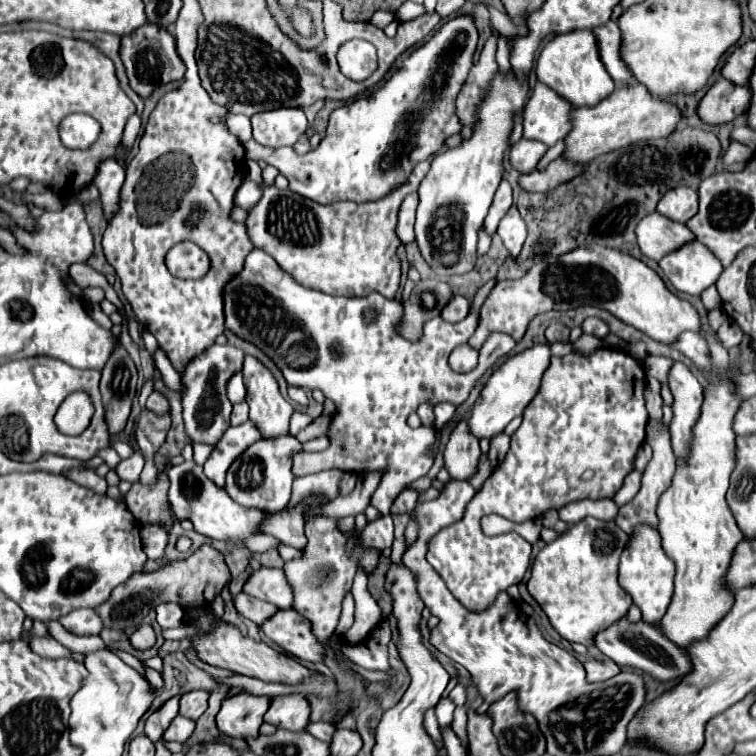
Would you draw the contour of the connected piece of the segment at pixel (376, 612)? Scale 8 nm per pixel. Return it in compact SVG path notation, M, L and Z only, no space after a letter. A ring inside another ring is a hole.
M363 571L357 573L351 593L355 597L355 623L345 633L345 639L349 643L359 643L383 619L383 611L373 599L373 595L367 591L367 575L363 575Z

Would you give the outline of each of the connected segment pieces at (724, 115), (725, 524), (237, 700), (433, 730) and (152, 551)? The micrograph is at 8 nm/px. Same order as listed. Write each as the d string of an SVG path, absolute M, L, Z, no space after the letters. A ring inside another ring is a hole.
M719 79L699 103L699 117L709 125L731 123L747 113L751 105L751 89Z
M687 331L679 335L679 339L669 347L681 351L695 365L699 365L709 381L701 415L693 427L691 455L687 461L677 465L673 483L661 495L657 509L663 549L677 565L675 593L667 613L661 619L661 629L673 643L687 649L693 641L705 639L735 603L735 595L727 587L727 569L731 565L737 543L745 535L737 527L735 517L727 507L725 493L729 487L729 475L735 467L735 433L731 425L741 399L733 395L731 377L735 371L727 371L725 381L721 385L713 385L709 377L709 349L699 333Z
M237 693L227 697L217 713L217 727L231 737L255 737L267 713L269 697L257 697L251 693Z
M427 709L427 711L425 711L423 723L425 723L425 729L427 729L427 733L429 733L429 735L431 735L433 739L441 741L441 733L439 733L439 723L437 723L437 719L435 719L435 713L433 713L433 709Z
M143 525L141 527L143 549L149 559L163 559L167 547L167 533L157 525Z

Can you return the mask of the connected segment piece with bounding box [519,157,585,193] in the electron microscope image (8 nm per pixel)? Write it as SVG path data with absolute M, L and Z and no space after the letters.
M557 157L543 171L531 171L531 173L521 175L519 185L525 191L541 191L541 193L547 193L547 191L555 189L557 185L571 181L583 169L585 169L585 165L579 167L579 163L567 163L567 159L559 159Z

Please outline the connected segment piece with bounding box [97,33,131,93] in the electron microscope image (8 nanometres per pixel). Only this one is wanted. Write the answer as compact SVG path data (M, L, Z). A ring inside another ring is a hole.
M97 33L97 47L99 47L99 49L101 49L101 51L115 63L121 87L123 87L127 93L131 93L131 89L129 89L129 81L127 81L127 75L125 75L125 67L123 67L121 57L119 57L119 43L121 43L121 37L119 37L119 35Z

